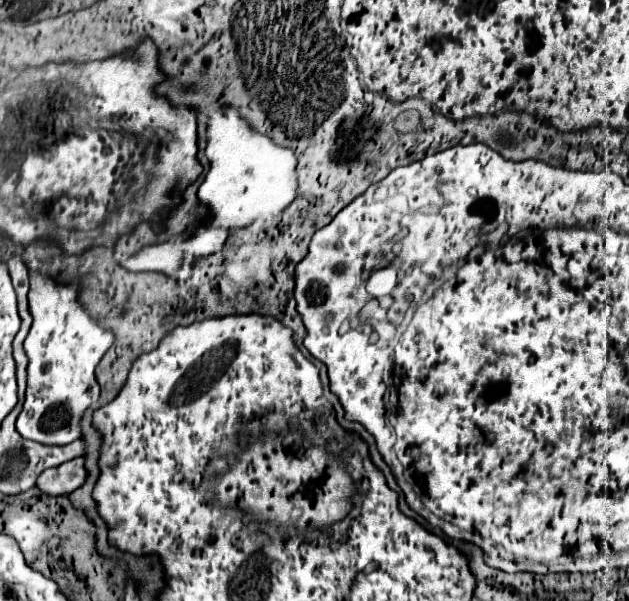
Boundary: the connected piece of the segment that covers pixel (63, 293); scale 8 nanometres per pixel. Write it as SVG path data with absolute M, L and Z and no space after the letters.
M30 272L28 304L34 323L24 341L28 353L28 387L26 401L16 419L16 429L24 439L42 445L68 445L80 439L80 419L94 401L98 401L100 387L94 379L94 369L114 335L84 311L76 301L78 289L60 285L44 275Z

